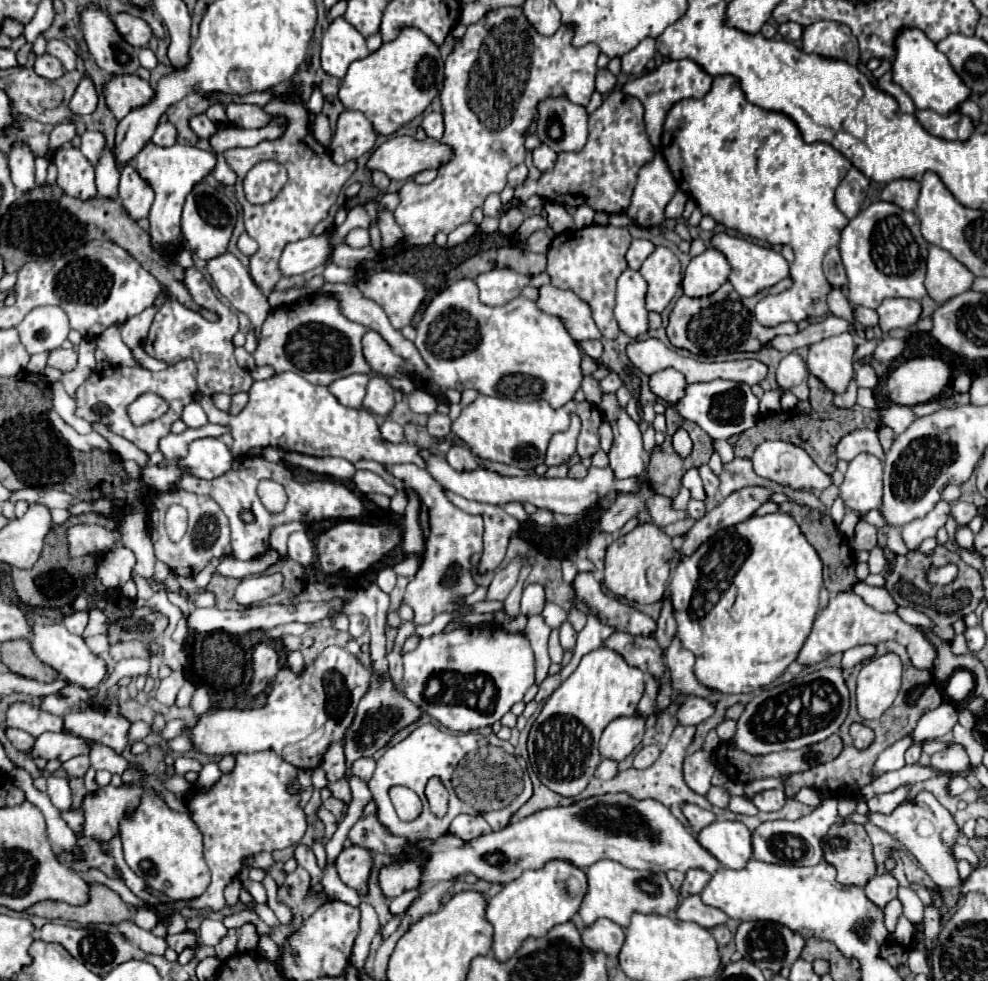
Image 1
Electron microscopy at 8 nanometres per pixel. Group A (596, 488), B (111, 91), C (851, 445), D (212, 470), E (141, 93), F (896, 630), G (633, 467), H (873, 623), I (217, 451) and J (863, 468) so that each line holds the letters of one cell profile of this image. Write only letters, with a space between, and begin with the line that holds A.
A
B E
C
D I
F H
G
J

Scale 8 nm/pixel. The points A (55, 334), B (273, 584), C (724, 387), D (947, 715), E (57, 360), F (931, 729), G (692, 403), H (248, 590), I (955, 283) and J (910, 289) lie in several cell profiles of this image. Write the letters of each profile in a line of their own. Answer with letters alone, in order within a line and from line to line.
A
B H
C G
D F
E
I
J

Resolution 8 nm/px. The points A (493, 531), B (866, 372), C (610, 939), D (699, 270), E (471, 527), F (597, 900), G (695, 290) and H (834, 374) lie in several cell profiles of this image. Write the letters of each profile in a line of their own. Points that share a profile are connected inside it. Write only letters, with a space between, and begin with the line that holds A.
A
B
C
D G
E
F
H

